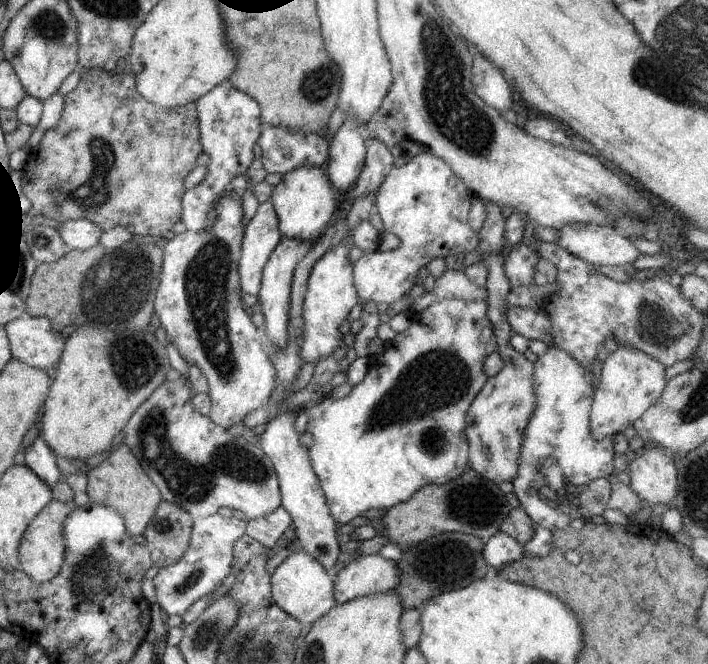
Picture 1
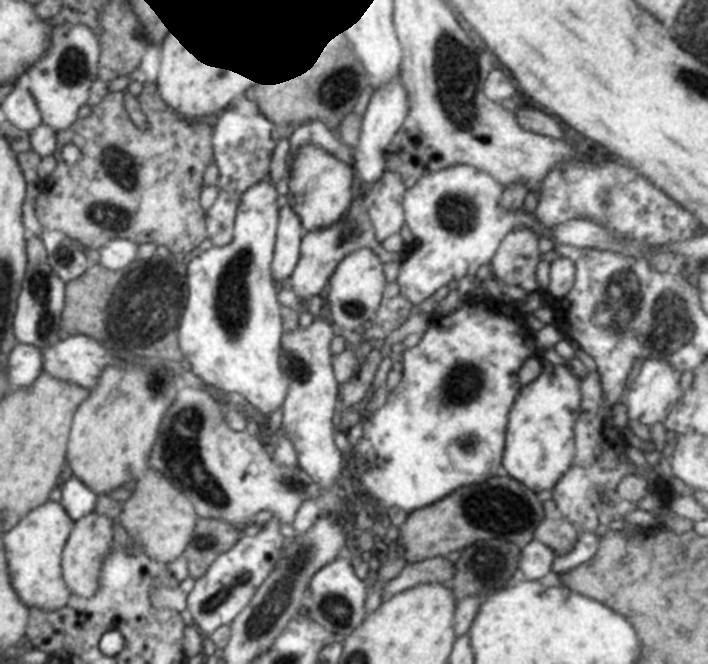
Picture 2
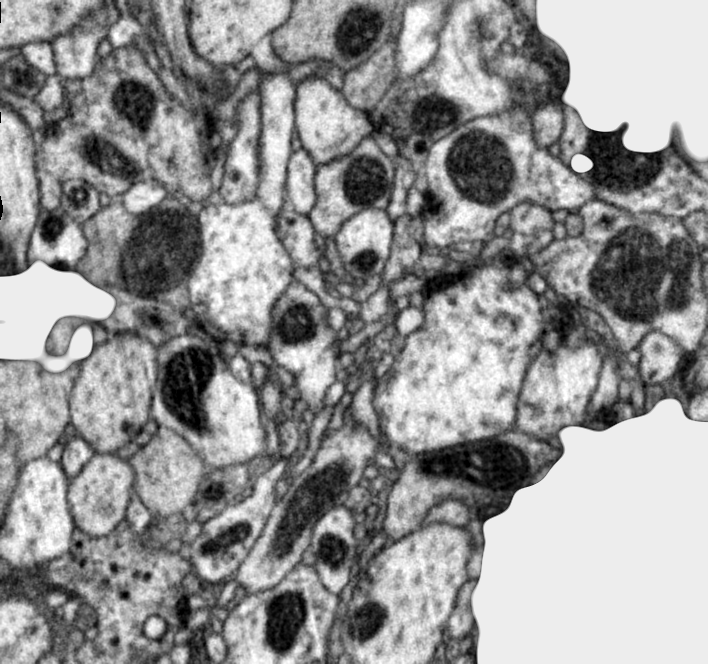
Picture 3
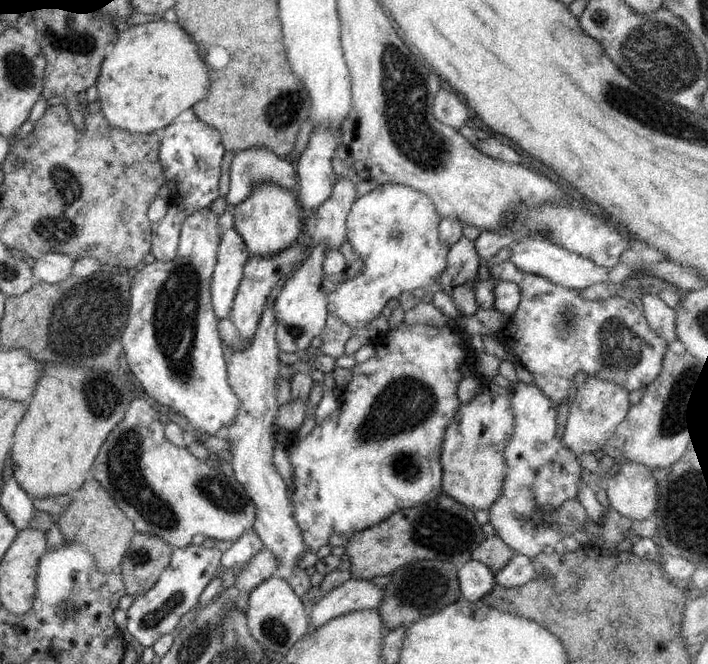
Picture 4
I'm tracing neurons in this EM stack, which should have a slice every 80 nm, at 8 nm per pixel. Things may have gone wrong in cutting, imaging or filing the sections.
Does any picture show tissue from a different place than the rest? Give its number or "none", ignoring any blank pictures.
none

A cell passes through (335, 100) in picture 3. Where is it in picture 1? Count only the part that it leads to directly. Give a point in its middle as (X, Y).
(304, 201)

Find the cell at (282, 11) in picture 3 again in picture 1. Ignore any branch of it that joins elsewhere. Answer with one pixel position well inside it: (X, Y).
(179, 52)

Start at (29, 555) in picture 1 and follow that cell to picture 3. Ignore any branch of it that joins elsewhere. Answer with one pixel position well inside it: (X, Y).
(99, 495)

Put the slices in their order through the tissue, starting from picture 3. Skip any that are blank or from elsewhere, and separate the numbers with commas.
3, 2, 4, 1

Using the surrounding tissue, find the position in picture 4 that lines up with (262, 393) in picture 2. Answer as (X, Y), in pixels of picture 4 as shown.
(205, 409)

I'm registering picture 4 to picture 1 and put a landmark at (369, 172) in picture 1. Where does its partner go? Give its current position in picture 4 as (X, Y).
(333, 199)

